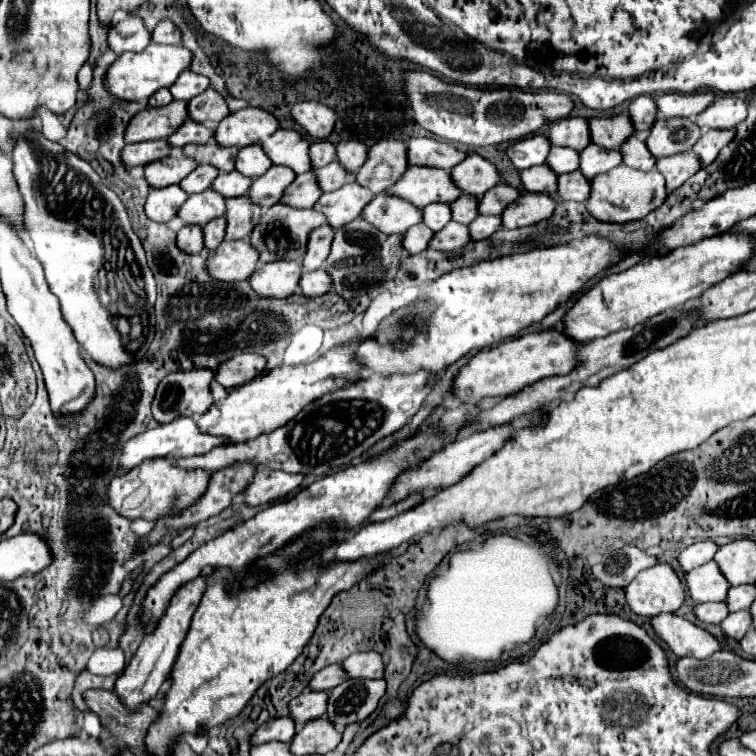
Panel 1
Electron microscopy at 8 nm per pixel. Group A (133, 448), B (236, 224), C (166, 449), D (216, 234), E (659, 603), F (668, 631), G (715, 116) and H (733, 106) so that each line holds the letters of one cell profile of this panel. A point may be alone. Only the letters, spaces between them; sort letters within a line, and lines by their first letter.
A C
B
D
E
F
G H

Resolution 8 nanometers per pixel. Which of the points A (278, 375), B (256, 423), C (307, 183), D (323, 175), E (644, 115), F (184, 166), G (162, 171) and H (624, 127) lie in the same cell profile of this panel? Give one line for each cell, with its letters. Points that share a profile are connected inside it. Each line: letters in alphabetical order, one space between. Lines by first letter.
A B
C
D
E
F G
H

